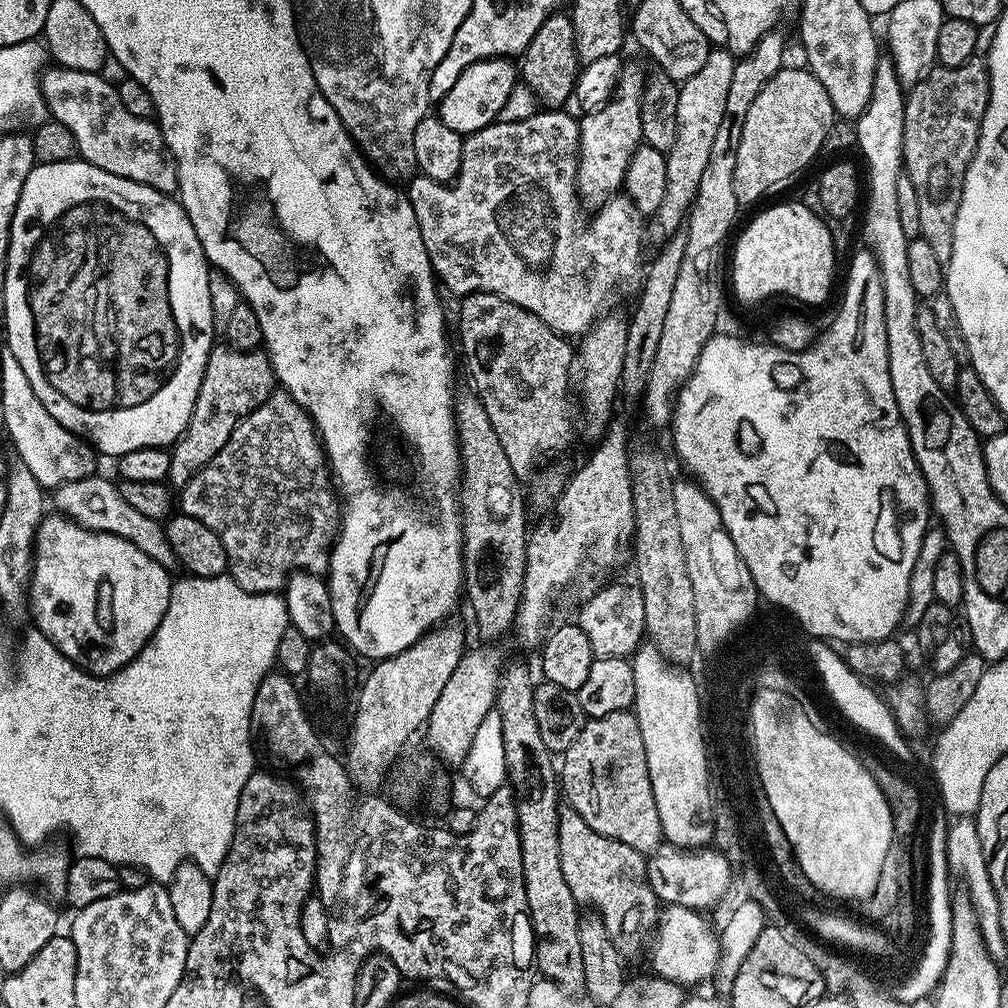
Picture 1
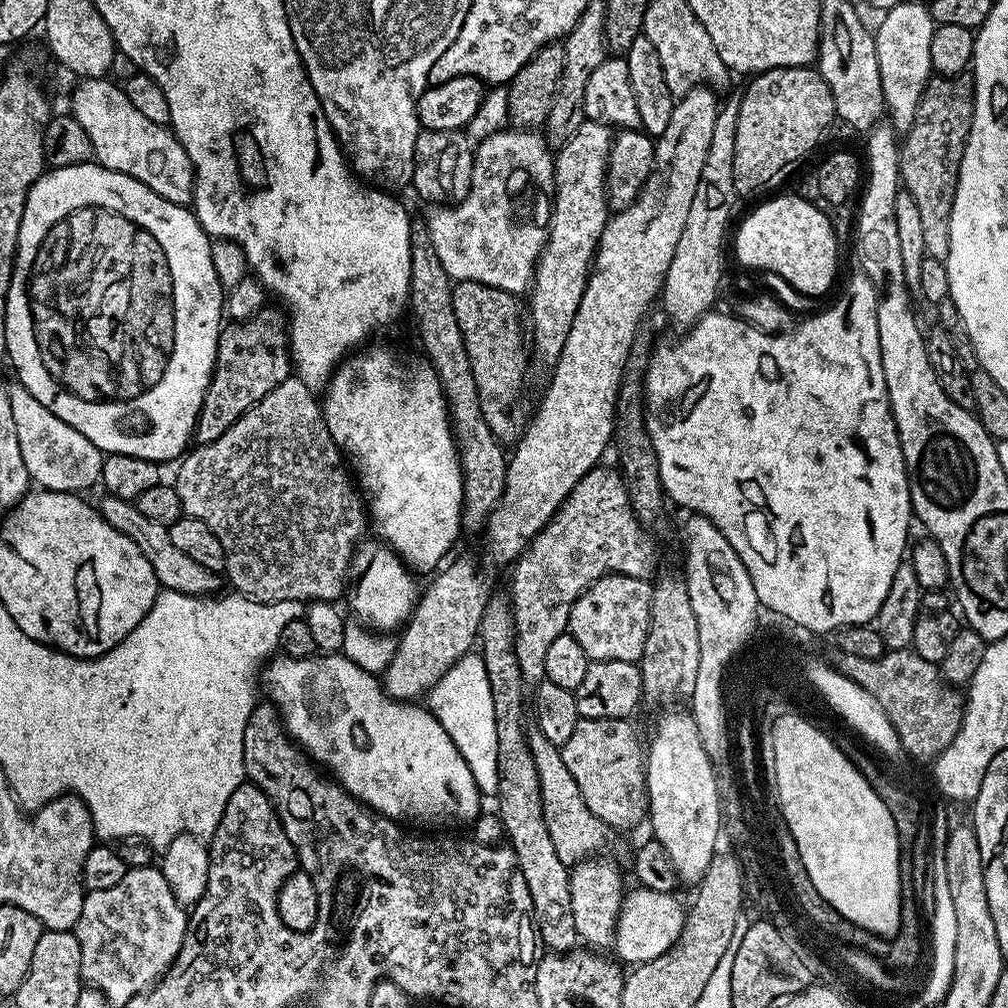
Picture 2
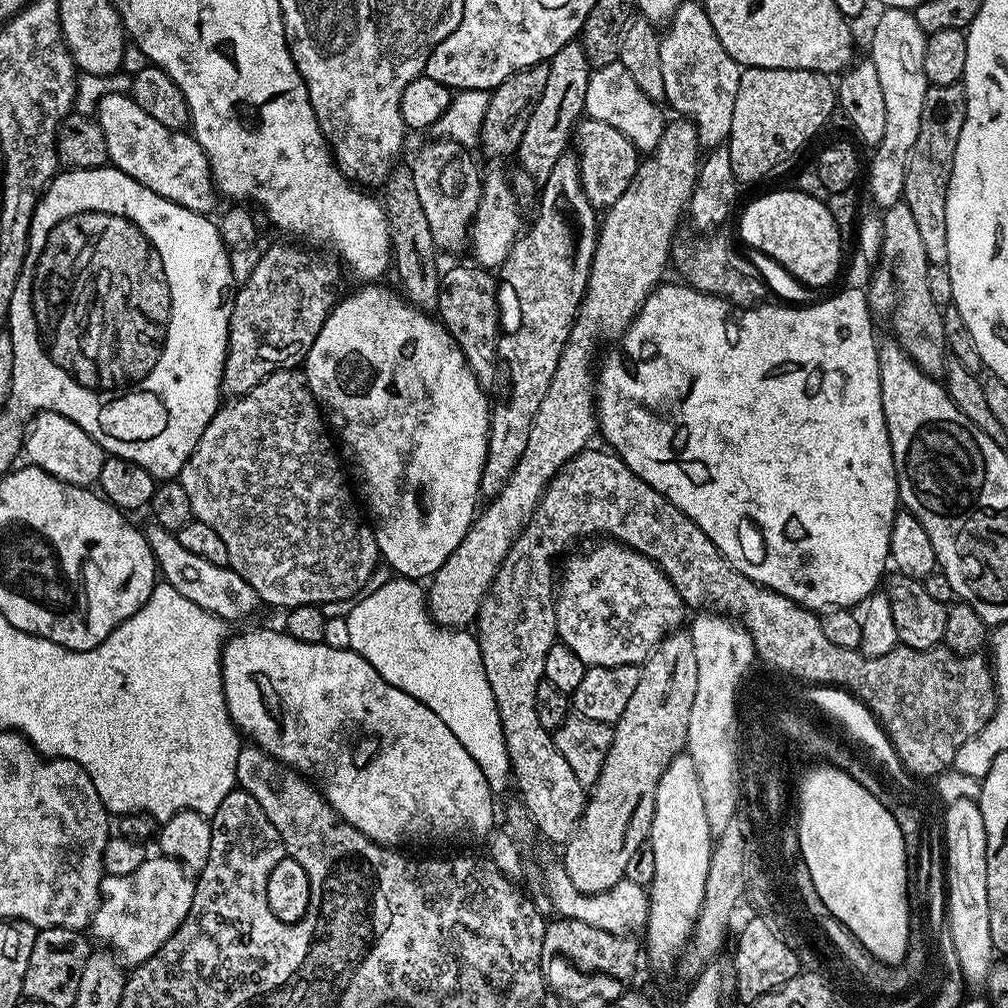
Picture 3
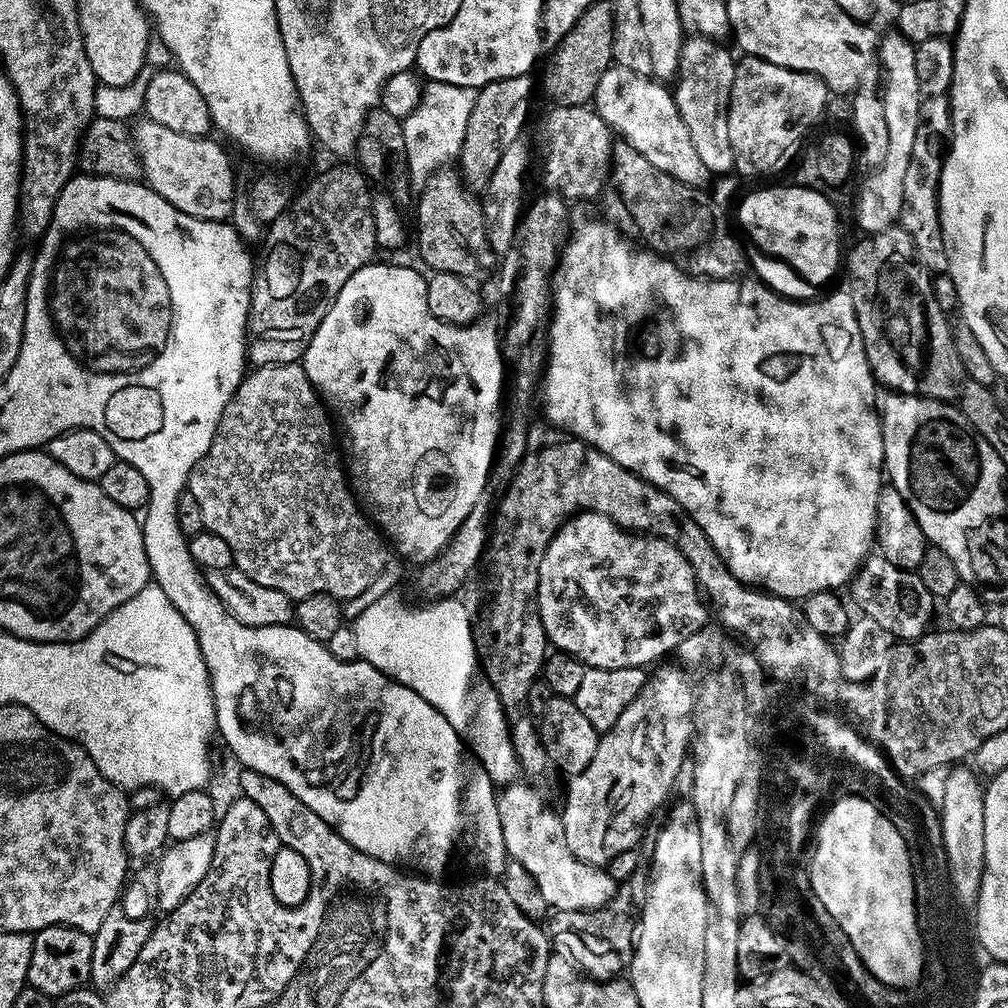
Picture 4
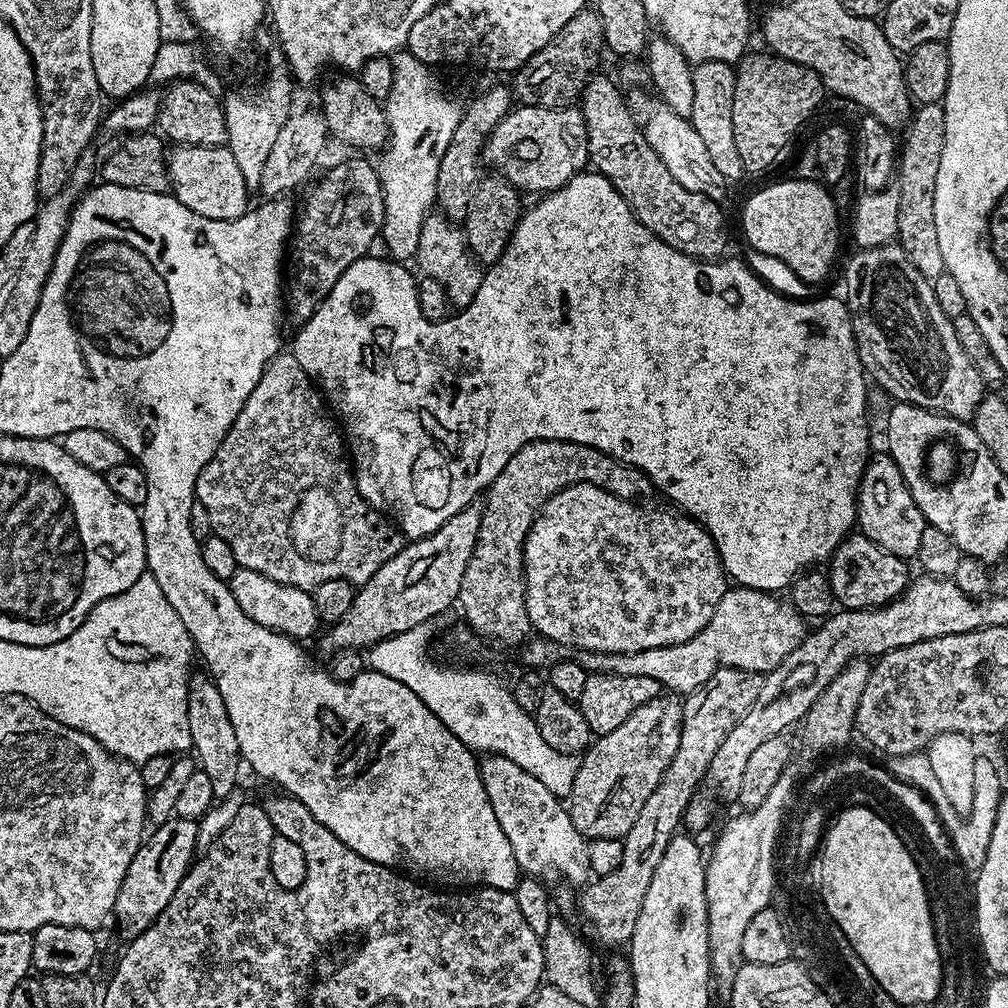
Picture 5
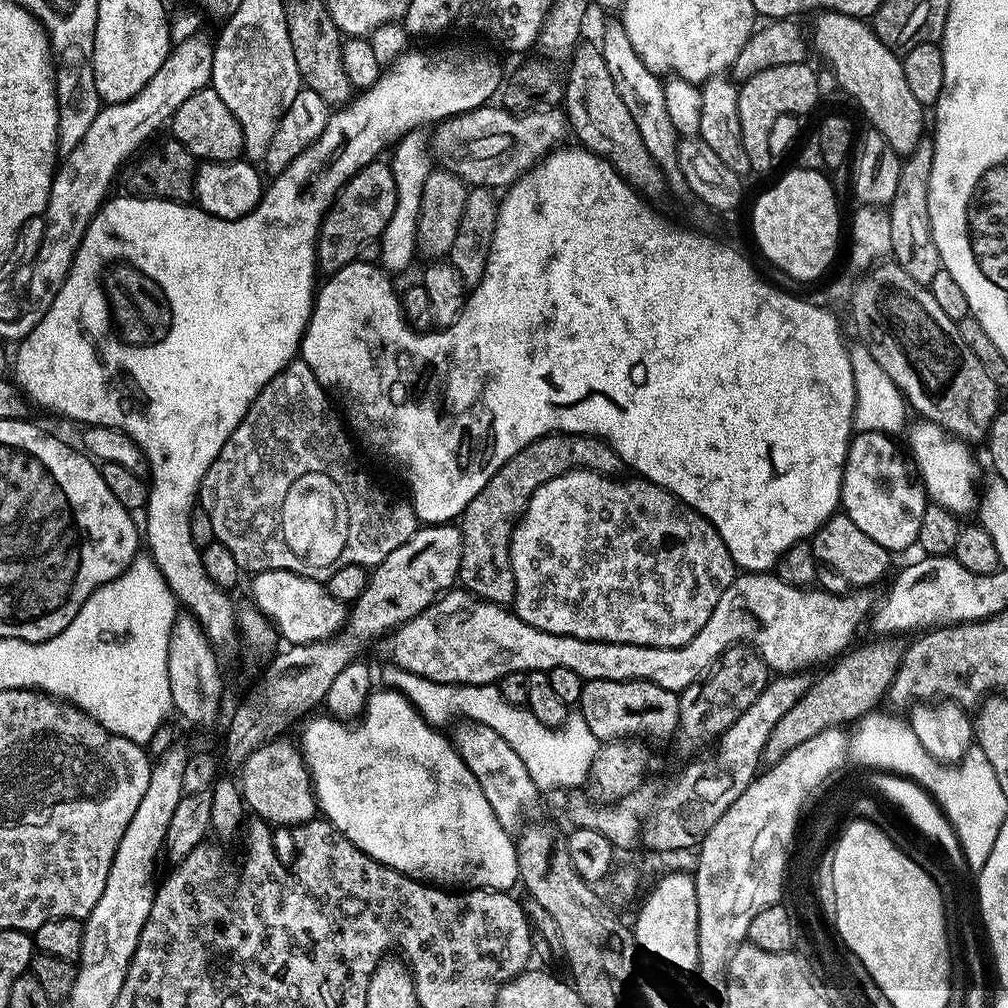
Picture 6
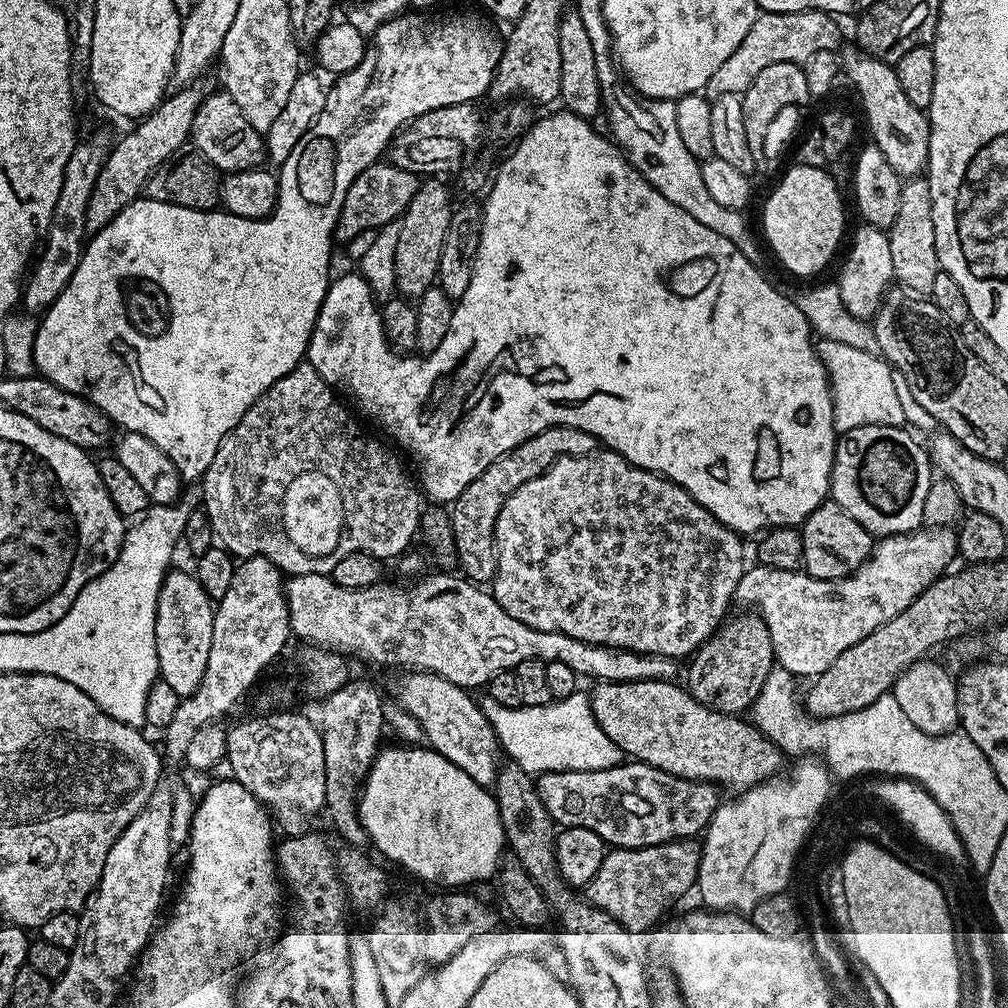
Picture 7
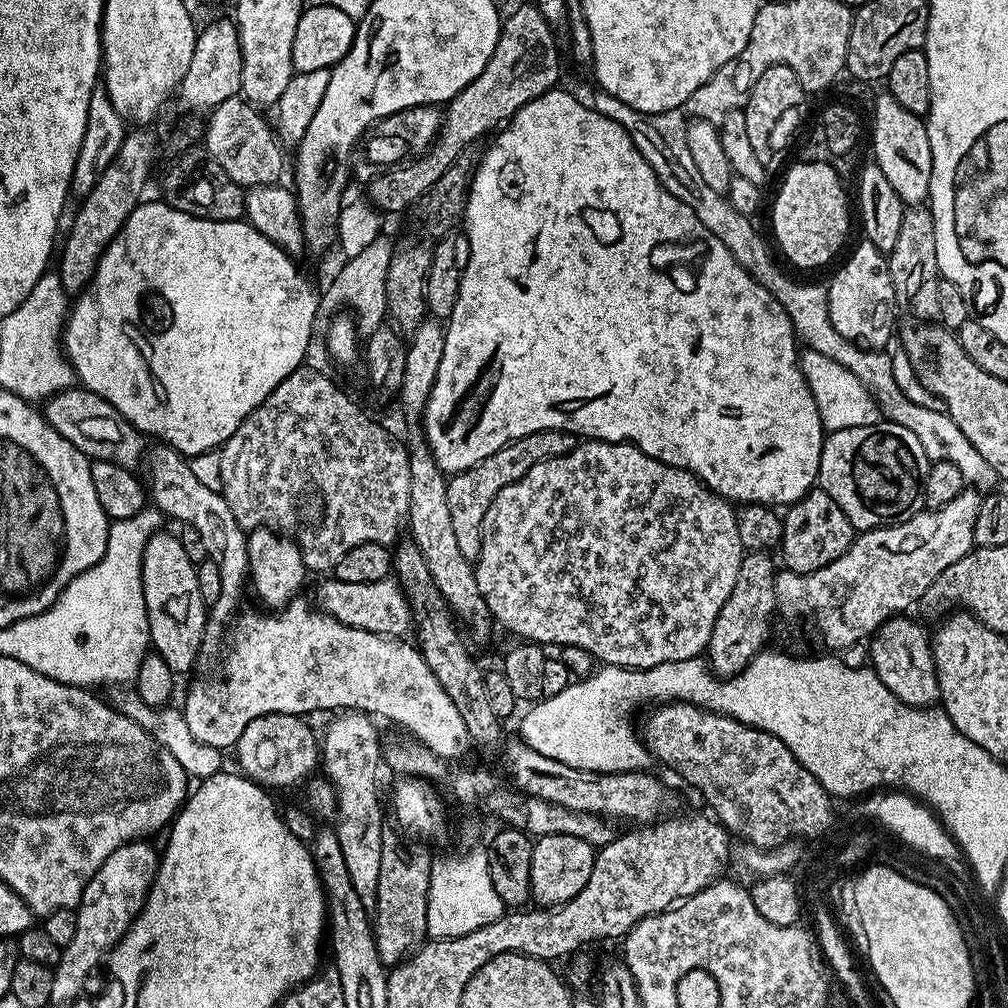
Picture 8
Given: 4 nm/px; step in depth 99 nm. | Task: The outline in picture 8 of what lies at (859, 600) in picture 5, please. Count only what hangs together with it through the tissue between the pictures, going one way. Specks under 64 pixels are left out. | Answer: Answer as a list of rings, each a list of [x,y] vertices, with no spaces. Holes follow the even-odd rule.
[[[813,487],[811,492],[805,494],[799,502],[791,505],[783,513],[784,533],[780,539],[779,555],[784,555],[783,567],[790,572],[816,572],[822,566],[837,560],[851,546],[854,539],[854,529],[850,518],[826,494],[823,488]]]

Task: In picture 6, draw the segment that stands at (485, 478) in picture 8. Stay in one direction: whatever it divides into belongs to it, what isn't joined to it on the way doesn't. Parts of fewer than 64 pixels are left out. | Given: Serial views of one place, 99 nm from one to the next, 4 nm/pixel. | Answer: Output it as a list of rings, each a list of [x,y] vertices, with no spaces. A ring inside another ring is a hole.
[[[570,432],[539,436],[537,440],[532,440],[527,444],[521,452],[514,454],[514,458],[510,458],[510,462],[503,464],[498,470],[498,474],[494,474],[494,478],[490,478],[490,482],[486,482],[486,486],[482,486],[482,490],[474,498],[474,502],[470,502],[470,506],[466,506],[464,515],[458,520],[464,543],[458,580],[477,600],[489,600],[491,604],[501,606],[511,605],[515,601],[514,570],[510,566],[510,538],[512,531],[516,528],[516,522],[526,510],[526,506],[530,502],[534,490],[538,490],[538,486],[550,482],[550,478],[558,478],[562,474],[573,472],[576,468],[585,468],[591,472],[600,472],[603,476],[612,476],[623,473],[620,471],[625,471],[626,465],[620,459],[619,454],[607,442],[599,440],[597,436]]]

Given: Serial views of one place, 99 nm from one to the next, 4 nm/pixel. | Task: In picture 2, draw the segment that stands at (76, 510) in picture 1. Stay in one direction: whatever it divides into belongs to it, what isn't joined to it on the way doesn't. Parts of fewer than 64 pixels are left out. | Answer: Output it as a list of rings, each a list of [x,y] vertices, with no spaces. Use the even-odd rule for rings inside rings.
[[[105,495],[103,499],[98,504],[100,515],[106,518],[106,522],[110,522],[110,526],[114,526],[114,530],[126,534],[126,538],[130,538],[130,542],[134,542],[134,546],[138,546],[142,554],[146,554],[146,562],[150,562],[161,589],[169,588],[178,594],[191,596],[211,596],[221,591],[221,573],[206,570],[206,566],[198,566],[198,562],[192,561],[185,552],[176,549],[166,526],[158,526],[158,522],[145,518],[131,500],[109,495]]]

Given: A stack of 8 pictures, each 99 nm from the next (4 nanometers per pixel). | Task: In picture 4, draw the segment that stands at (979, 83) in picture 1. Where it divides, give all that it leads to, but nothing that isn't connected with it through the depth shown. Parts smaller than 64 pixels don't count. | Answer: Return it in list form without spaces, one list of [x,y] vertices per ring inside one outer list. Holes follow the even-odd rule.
[[[925,96],[918,110],[918,134],[914,138],[914,151],[910,153],[910,167],[906,170],[902,190],[902,210],[899,227],[910,234],[916,258],[932,274],[948,271],[946,238],[940,221],[940,183],[944,159],[952,147],[952,101],[948,96]]]

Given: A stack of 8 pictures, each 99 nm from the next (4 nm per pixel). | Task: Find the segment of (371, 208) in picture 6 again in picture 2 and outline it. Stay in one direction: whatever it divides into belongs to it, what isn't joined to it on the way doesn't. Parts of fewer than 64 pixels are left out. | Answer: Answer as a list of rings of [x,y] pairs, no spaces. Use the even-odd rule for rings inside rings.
[[[271,306],[263,307],[256,316],[246,321],[232,322],[229,325],[229,328],[227,325],[221,331],[212,381],[196,419],[194,440],[197,445],[209,444],[222,438],[222,434],[226,434],[226,430],[230,430],[238,418],[242,418],[242,414],[266,398],[274,386],[289,379],[294,368],[285,317],[281,313],[279,316]]]

